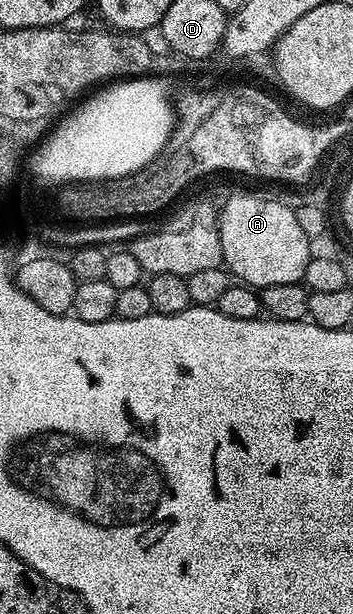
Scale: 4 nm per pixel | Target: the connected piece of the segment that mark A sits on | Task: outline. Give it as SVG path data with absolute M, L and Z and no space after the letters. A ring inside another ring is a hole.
M231 196L224 202L223 208L221 204L218 214L223 264L236 281L256 290L281 283L298 284L302 281L305 266L313 255L312 241L305 230L301 230L292 205L282 204L279 200L266 200L263 196Z

